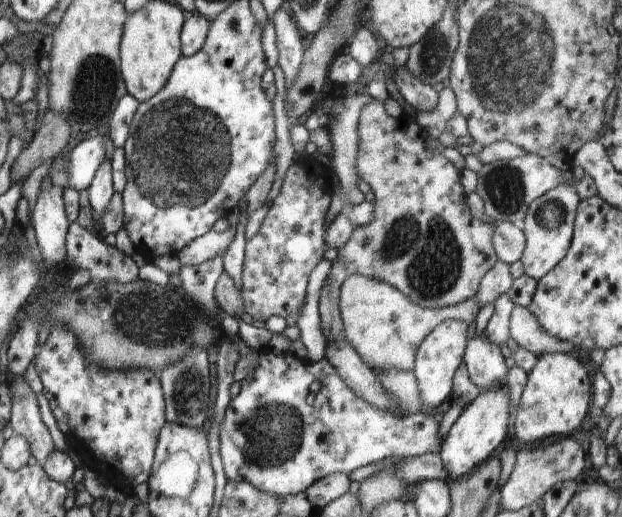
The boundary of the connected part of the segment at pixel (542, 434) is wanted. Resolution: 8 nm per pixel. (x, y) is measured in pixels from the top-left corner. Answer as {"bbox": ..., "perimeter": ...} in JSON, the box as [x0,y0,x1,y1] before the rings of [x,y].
{"bbox":[511,352,590,441],"perimeter":[[[562,352],[541,354],[536,365],[527,373],[518,407],[511,420],[511,431],[520,441],[542,441],[550,435],[566,438],[581,424],[589,412],[590,379],[576,356]]]}

